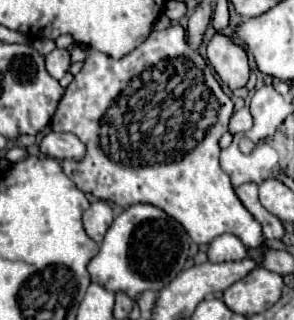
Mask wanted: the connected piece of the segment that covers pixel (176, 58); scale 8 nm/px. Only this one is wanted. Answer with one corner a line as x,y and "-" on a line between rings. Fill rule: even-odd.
171,24
171,28
153,30
141,46
119,60
97,50
89,50
85,66
75,74
59,102
51,120
51,130
71,132
87,146
83,160
61,162
63,172
85,194
115,202
121,208
129,208
139,202
153,204
175,218
199,246
209,244
221,234
235,234
247,248
259,250
265,246
261,224
253,214
249,214
249,210
245,210
233,190
231,178
219,168
219,138
227,132
231,114
231,98
221,90
199,52
187,44
185,28

